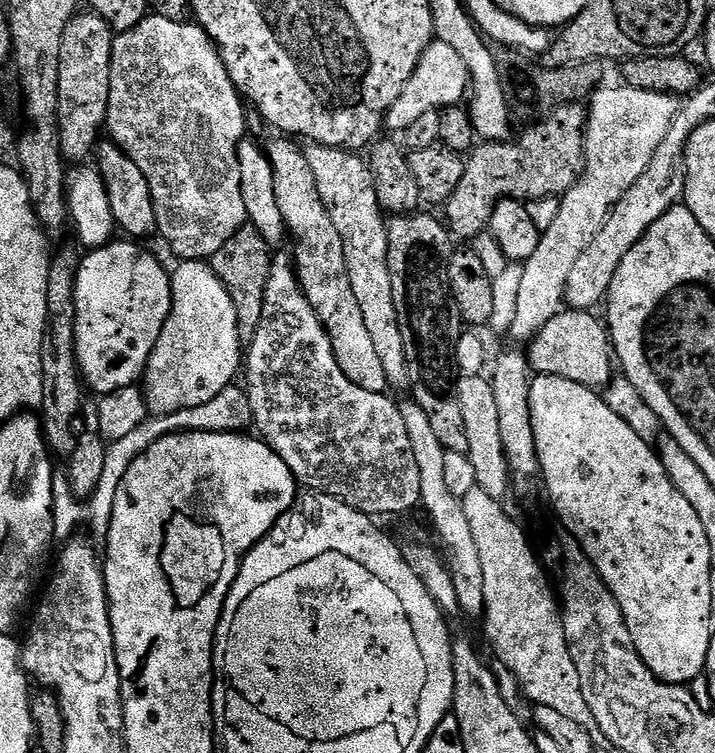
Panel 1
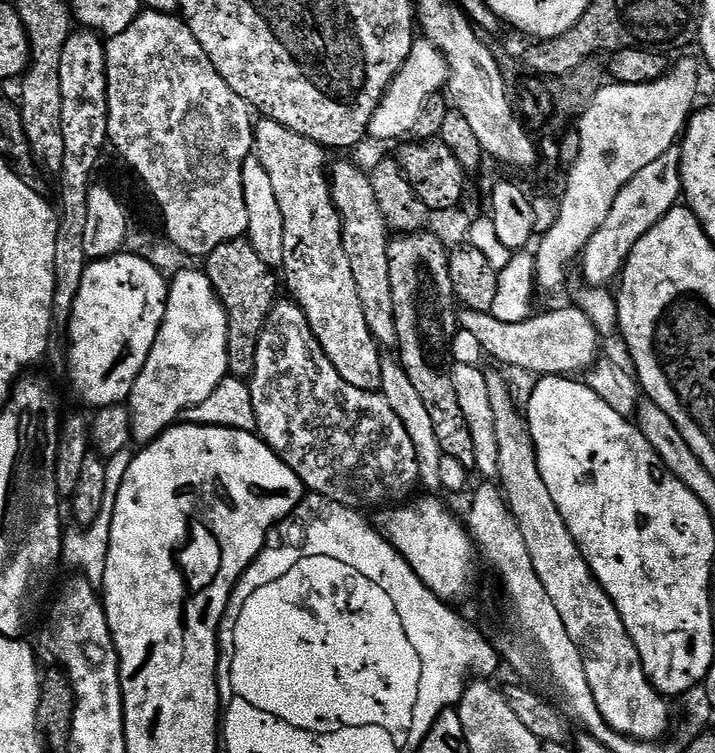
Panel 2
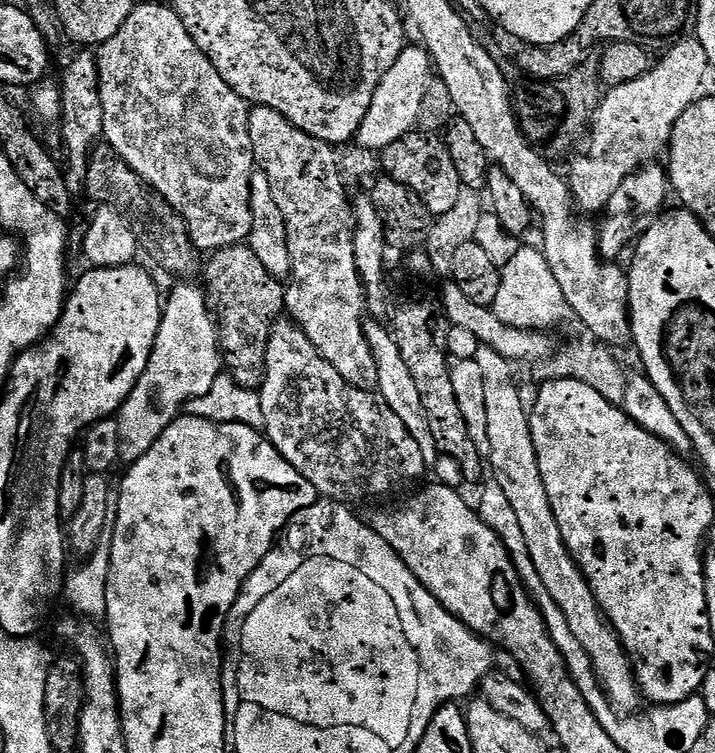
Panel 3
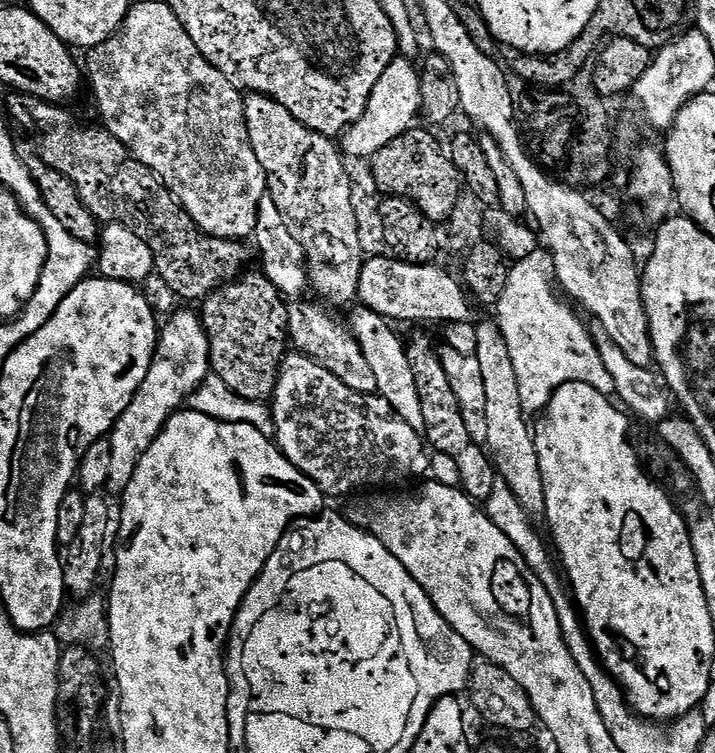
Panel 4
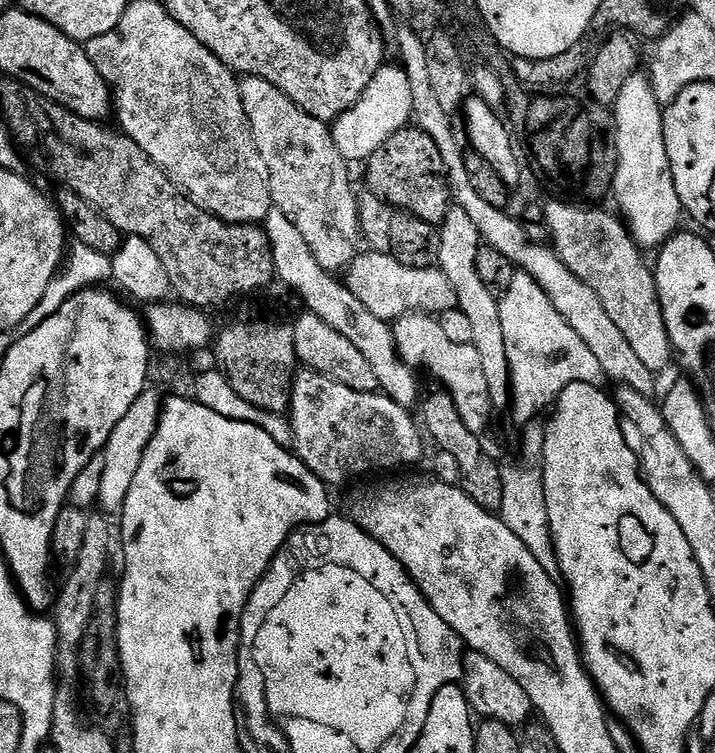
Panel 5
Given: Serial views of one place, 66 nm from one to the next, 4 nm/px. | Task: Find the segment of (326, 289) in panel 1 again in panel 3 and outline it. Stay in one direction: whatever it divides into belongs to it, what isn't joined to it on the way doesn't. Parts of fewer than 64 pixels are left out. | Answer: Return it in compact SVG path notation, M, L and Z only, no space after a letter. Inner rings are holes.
M253 107L248 113L248 125L256 167L266 174L266 178L270 178L270 191L274 193L274 198L282 209L282 218L286 218L286 234L292 263L292 285L289 283L284 290L287 315L296 321L306 338L310 338L318 354L326 358L326 362L330 362L330 366L334 366L334 370L338 370L338 374L342 374L342 378L350 386L363 392L376 392L378 362L374 362L374 354L370 354L370 342L366 342L366 293L360 282L360 271L354 258L354 208L350 200L348 204L348 196L344 193L346 180L336 161L337 149L298 130L298 126L282 118L278 110Z

